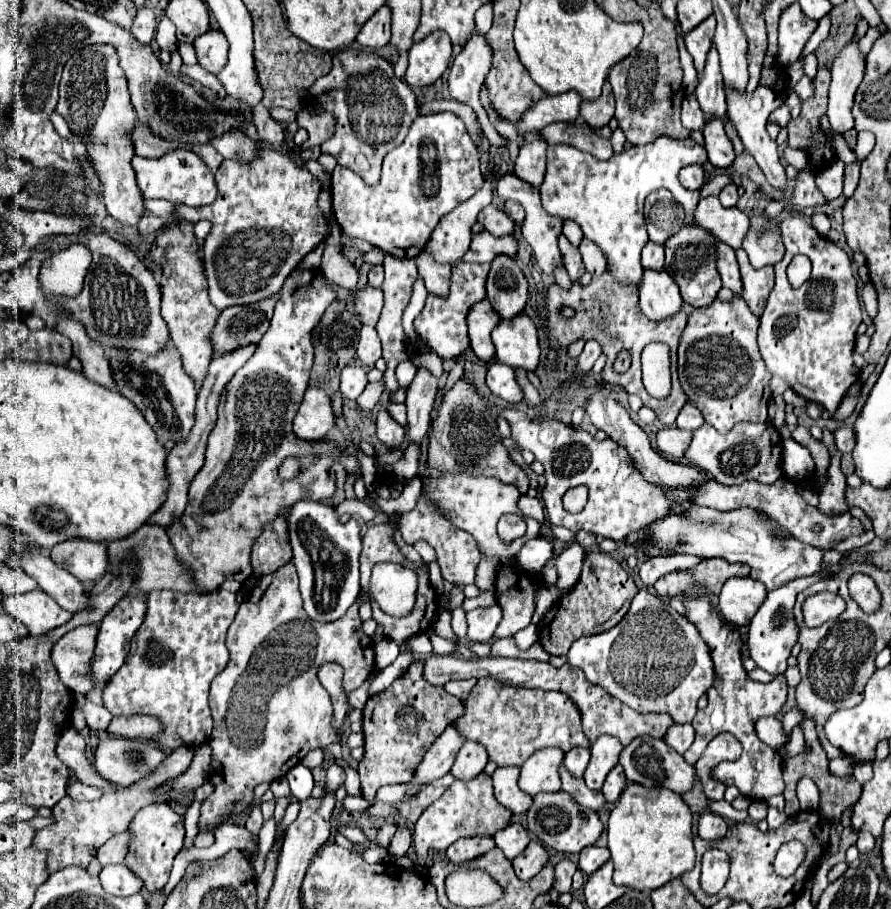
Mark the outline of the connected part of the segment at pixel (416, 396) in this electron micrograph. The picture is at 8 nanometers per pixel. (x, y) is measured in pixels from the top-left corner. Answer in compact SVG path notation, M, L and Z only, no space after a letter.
M419 366L413 382L407 388L407 420L409 420L409 440L421 442L427 424L429 424L429 412L433 408L433 400L437 394L437 378L431 374L429 368Z

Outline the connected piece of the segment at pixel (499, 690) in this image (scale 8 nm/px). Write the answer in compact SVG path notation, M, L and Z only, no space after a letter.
M479 678L465 700L465 716L455 722L467 740L481 742L487 748L489 760L497 766L521 766L533 750L547 746L557 746L563 752L569 752L575 746L591 746L581 726L579 708L567 694L553 690L525 690L493 678Z

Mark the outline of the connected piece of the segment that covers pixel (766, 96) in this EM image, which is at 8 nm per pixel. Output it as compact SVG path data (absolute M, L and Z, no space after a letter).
M759 86L755 92L743 92L743 94L735 94L731 90L727 90L727 114L745 146L747 152L751 152L751 156L755 158L755 162L759 164L759 168L763 170L765 178L769 180L769 184L777 190L787 188L787 174L785 174L785 166L779 162L779 154L777 154L777 144L773 141L767 130L767 118L769 114L779 108L783 104L783 98L779 94L775 94L769 86Z

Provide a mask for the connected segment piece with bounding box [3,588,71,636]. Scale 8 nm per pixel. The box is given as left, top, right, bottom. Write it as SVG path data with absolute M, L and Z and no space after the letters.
M35 588L25 594L13 594L3 598L3 610L15 620L23 622L31 636L41 636L71 618L71 612L63 610L49 594Z

